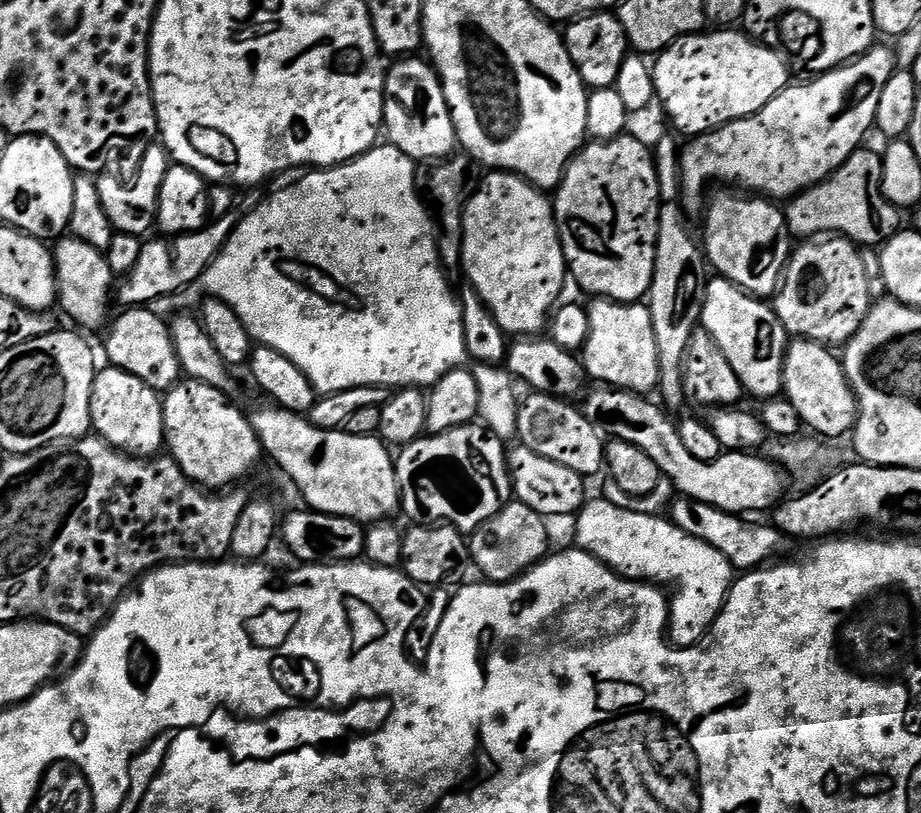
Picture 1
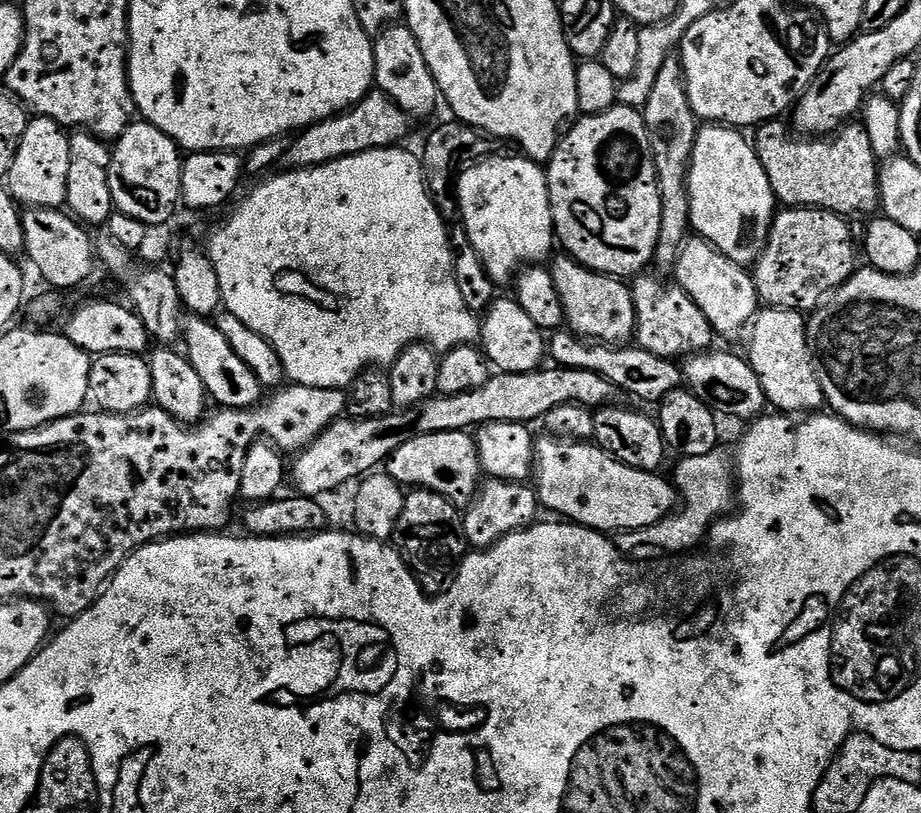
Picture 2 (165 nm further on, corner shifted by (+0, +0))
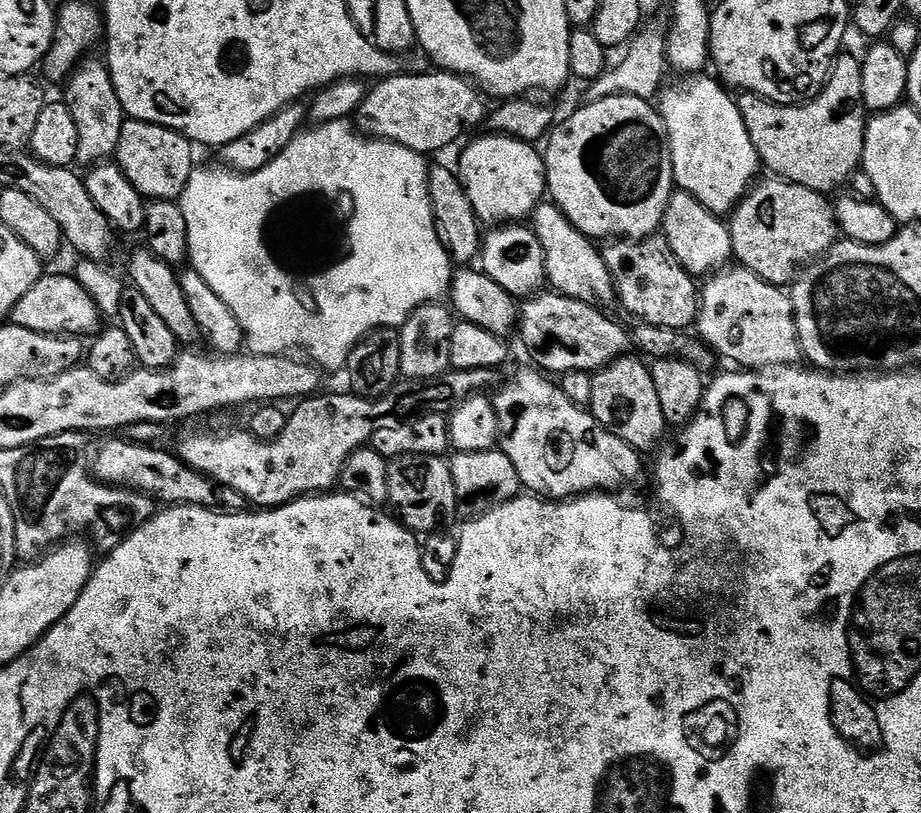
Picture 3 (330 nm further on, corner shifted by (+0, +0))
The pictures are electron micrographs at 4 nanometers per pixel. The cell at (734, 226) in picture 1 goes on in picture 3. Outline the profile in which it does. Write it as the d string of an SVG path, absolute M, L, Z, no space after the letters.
M693 74L677 79L677 84L669 83L658 97L658 111L664 117L664 125L668 127L668 149L672 155L675 187L679 191L690 193L698 202L702 202L702 206L706 206L706 210L724 218L748 195L757 179L756 171L761 171L762 165L760 155L754 150L754 142L750 142L746 122L742 122L739 103L719 79L709 76Z

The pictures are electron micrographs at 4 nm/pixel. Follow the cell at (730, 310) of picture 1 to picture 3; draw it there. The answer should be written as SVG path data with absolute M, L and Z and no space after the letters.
M673 191L668 199L662 235L666 242L670 242L670 250L674 250L678 262L682 262L684 269L694 278L707 277L723 269L733 259L731 227L721 217L706 210L706 206L688 192Z

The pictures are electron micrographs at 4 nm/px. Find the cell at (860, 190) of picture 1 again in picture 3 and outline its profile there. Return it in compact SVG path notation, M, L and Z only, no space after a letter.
M859 55L837 56L823 90L807 104L774 104L753 92L743 93L738 103L742 122L746 122L746 130L750 134L750 142L754 142L754 150L760 155L761 165L765 169L769 168L773 177L806 186L815 192L832 194L835 188L844 188L851 177L861 171L863 142L870 113L862 98L862 60Z

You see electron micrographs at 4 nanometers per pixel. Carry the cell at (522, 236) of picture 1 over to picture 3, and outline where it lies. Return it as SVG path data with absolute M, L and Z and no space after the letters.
M484 134L481 140L476 140L464 153L460 156L460 168L458 167L458 175L462 186L466 190L466 198L470 198L470 206L474 206L474 214L481 225L484 226L503 226L506 224L515 224L517 222L524 222L531 217L532 211L539 206L546 196L546 189L548 186L548 175L544 172L544 158L535 147L521 140L516 140L512 136L501 136L499 134Z

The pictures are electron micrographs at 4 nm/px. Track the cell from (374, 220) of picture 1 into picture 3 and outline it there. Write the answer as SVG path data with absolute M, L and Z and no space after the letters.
M335 120L329 124L321 124L319 126L309 127L307 130L301 131L300 135L294 138L294 142L290 142L290 146L286 146L286 150L282 150L282 154L278 154L278 158L274 158L274 162L270 162L270 166L266 166L257 172L245 172L243 174L233 172L223 166L215 166L216 168L200 168L197 167L190 174L190 178L186 182L186 190L181 194L178 201L182 215L186 218L186 234L188 235L188 260L191 267L198 274L202 274L202 278L206 278L206 283L210 286L210 290L214 290L214 294L218 294L218 298L222 298L222 302L226 302L226 306L230 306L230 310L234 310L234 318L238 318L238 322L244 331L246 348L249 353L257 356L282 356L291 353L291 348L305 348L309 352L311 363L319 366L321 369L340 368L343 369L348 363L348 356L354 350L354 346L369 332L375 332L378 328L395 328L399 329L401 324L407 322L410 314L422 304L435 304L443 301L449 295L452 287L452 277L454 275L454 265L452 257L448 255L444 244L440 241L440 235L436 229L436 220L432 216L432 207L430 206L430 198L428 197L428 170L429 161L426 162L425 157L419 152L410 150L406 146L398 146L391 144L388 140L377 140L369 138L361 134L348 120Z

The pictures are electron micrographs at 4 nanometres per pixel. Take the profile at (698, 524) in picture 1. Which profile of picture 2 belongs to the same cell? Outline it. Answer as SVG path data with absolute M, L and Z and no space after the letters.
M544 434L541 440L539 437L535 441L535 446L538 457L538 471L534 476L536 494L547 511L549 508L550 511L557 512L560 515L557 517L565 521L605 534L636 532L639 528L654 527L658 521L671 516L677 507L677 488L671 479L663 480L663 475L626 466L595 442L564 440L560 436Z

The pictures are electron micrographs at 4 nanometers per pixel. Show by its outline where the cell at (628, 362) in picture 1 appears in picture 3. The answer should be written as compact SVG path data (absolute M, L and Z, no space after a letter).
M542 202L532 211L530 224L538 242L542 242L542 254L546 254L547 283L555 291L601 310L611 309L611 304L617 303L614 278L606 266L603 251L573 226L557 204Z

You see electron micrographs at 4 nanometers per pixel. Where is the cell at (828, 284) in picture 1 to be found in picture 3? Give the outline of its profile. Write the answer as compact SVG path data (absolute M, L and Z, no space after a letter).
M761 179L730 214L732 254L739 267L758 274L758 278L762 278L766 283L788 286L796 279L801 269L812 261L820 259L837 244L836 210L833 201L823 192L815 192L806 186L791 184L789 180L767 179L764 181Z

